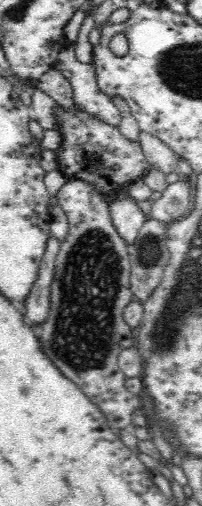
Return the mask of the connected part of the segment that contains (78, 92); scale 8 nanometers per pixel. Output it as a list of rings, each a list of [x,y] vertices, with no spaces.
[[[66,46],[59,53],[55,67],[72,72],[70,79],[73,89],[73,101],[78,106],[84,106],[102,120],[118,126],[122,123],[122,115],[116,108],[112,97],[100,90],[96,79],[96,68],[93,62],[78,61],[75,49]]]

